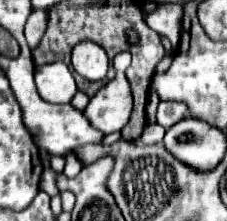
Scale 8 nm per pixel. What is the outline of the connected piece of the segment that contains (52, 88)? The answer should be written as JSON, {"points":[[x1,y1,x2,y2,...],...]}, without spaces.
{"points":[[64,63,37,66,34,72,37,91,50,103,70,103,76,95,76,81]]}

